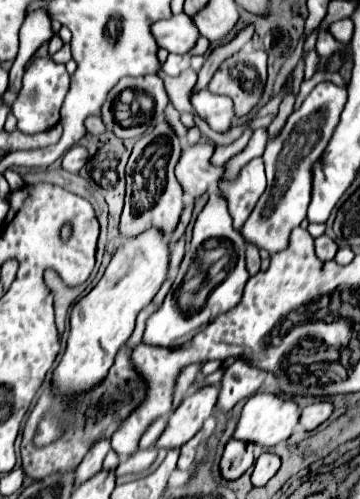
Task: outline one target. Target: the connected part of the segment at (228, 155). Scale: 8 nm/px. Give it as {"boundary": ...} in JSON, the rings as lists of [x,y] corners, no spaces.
{"boundary":[[[243,132],[243,136],[239,140],[235,140],[233,144],[229,144],[229,146],[217,146],[215,152],[213,152],[213,156],[211,156],[211,160],[215,162],[215,166],[227,164],[235,154],[239,154],[243,150],[243,146],[245,146],[245,142],[249,142],[249,138],[251,138],[251,134]]]}

